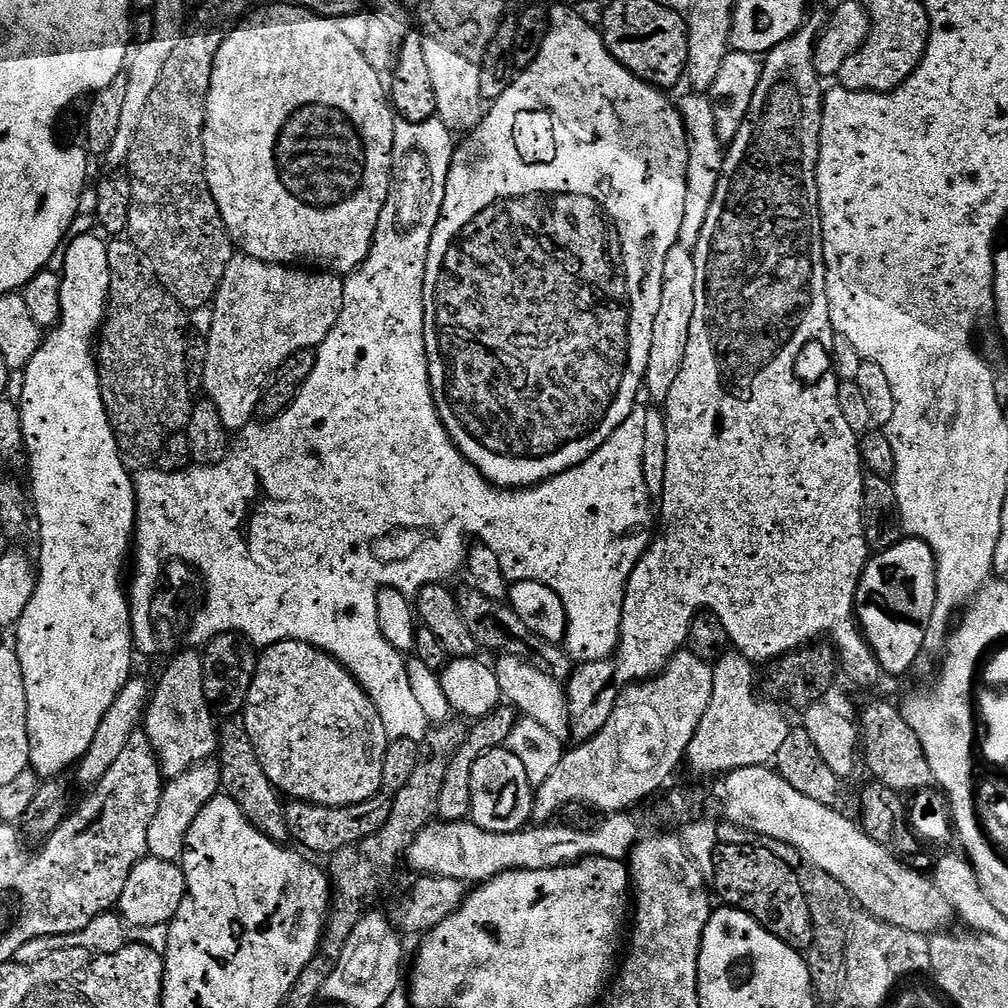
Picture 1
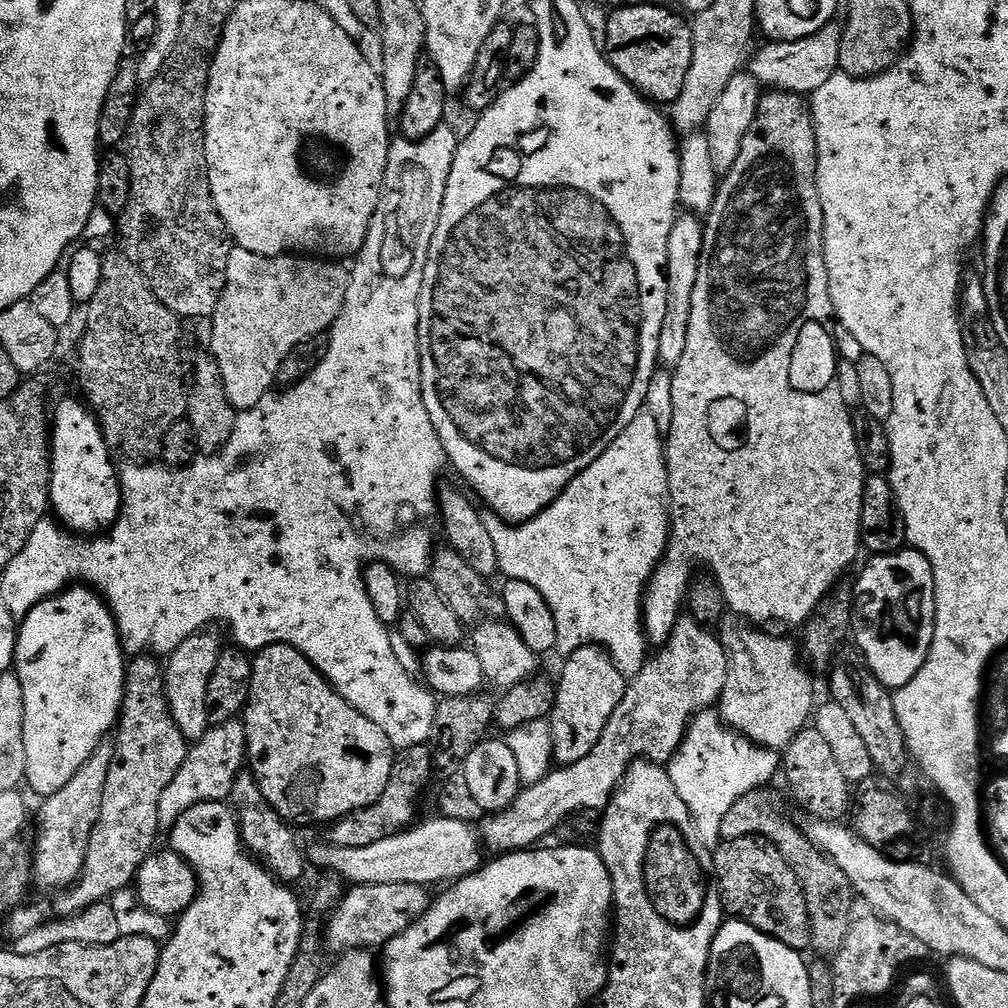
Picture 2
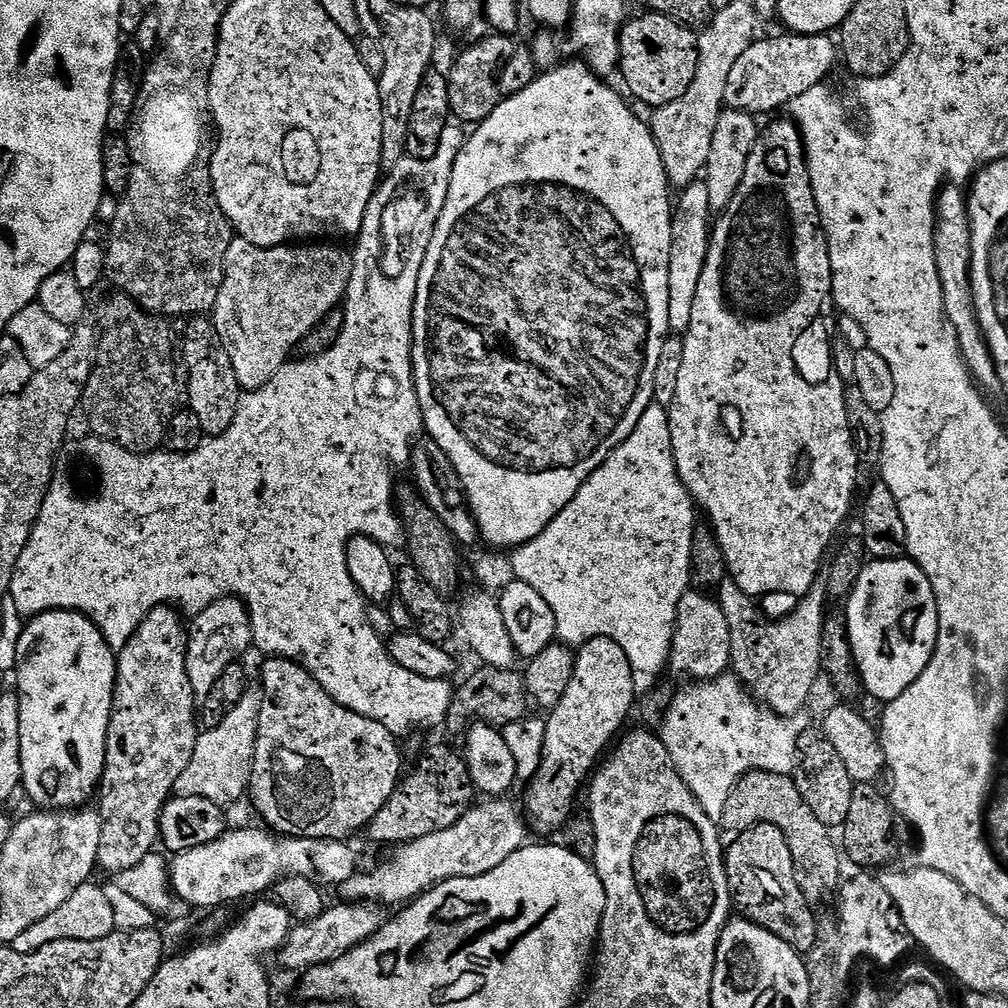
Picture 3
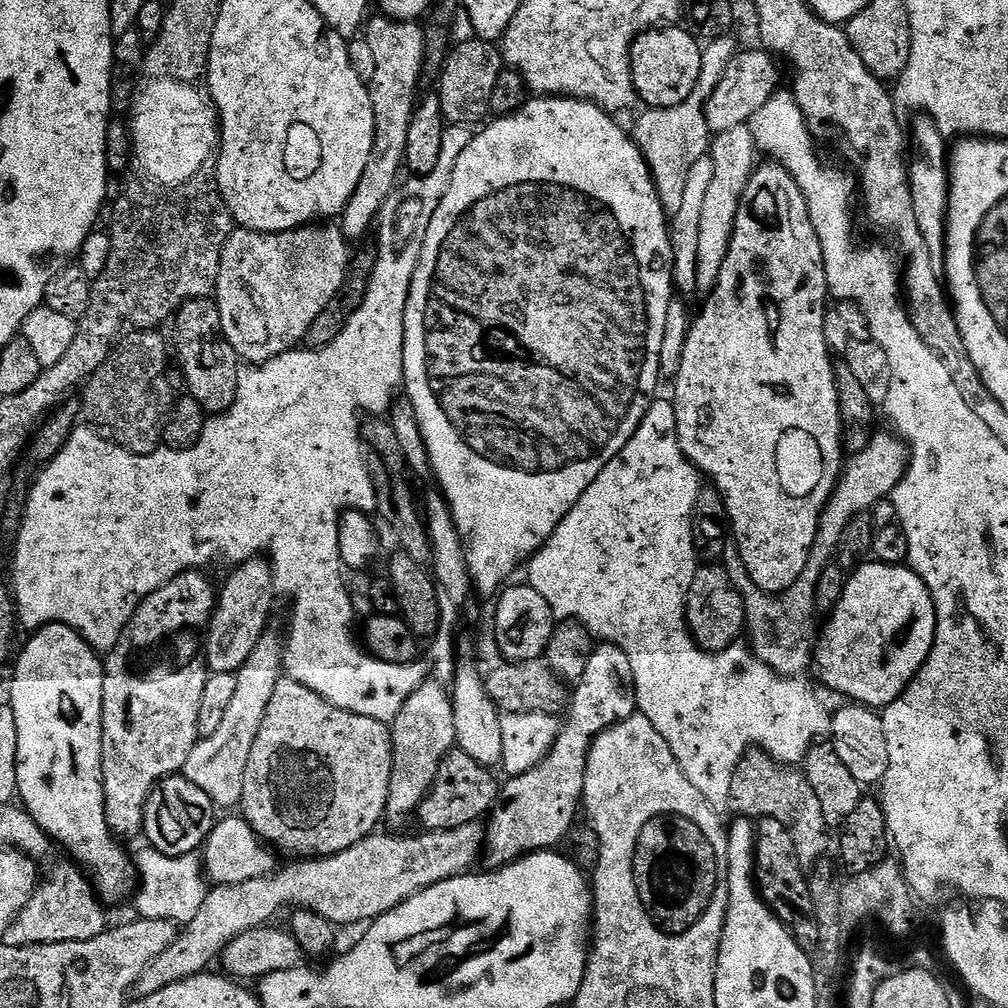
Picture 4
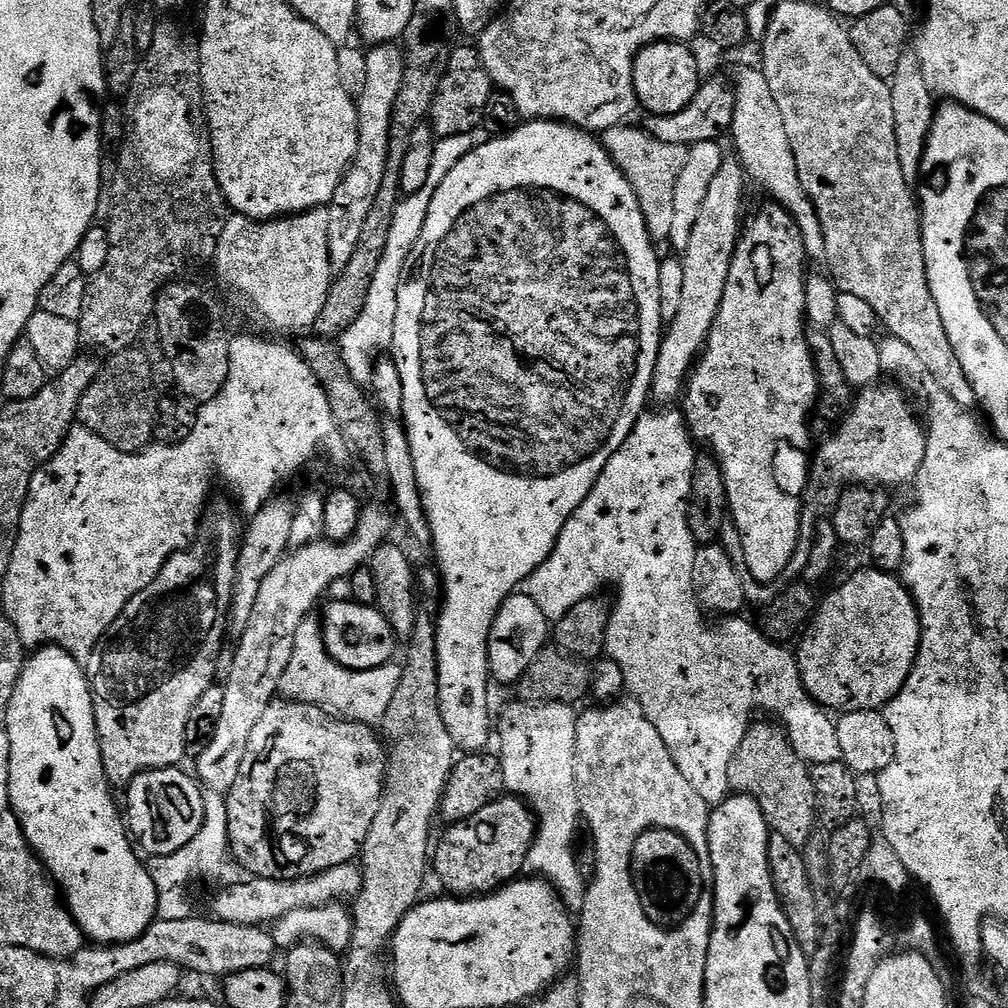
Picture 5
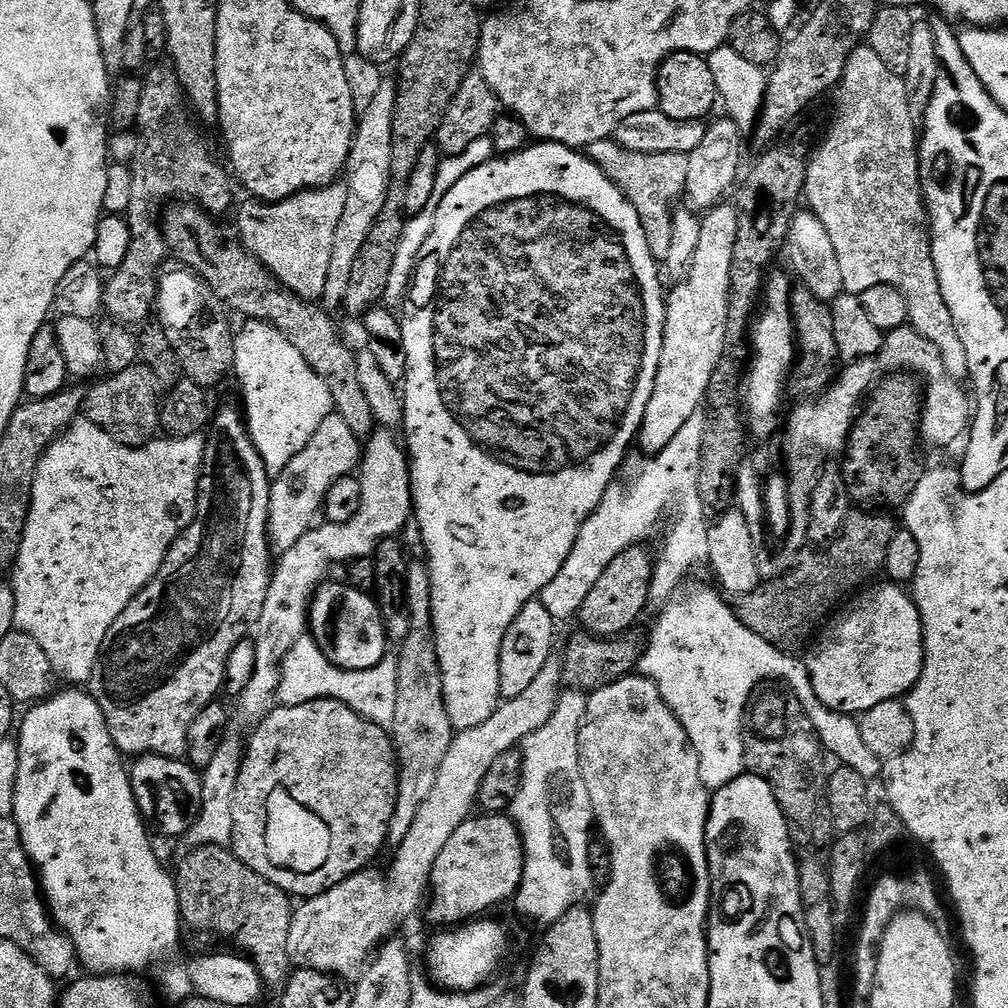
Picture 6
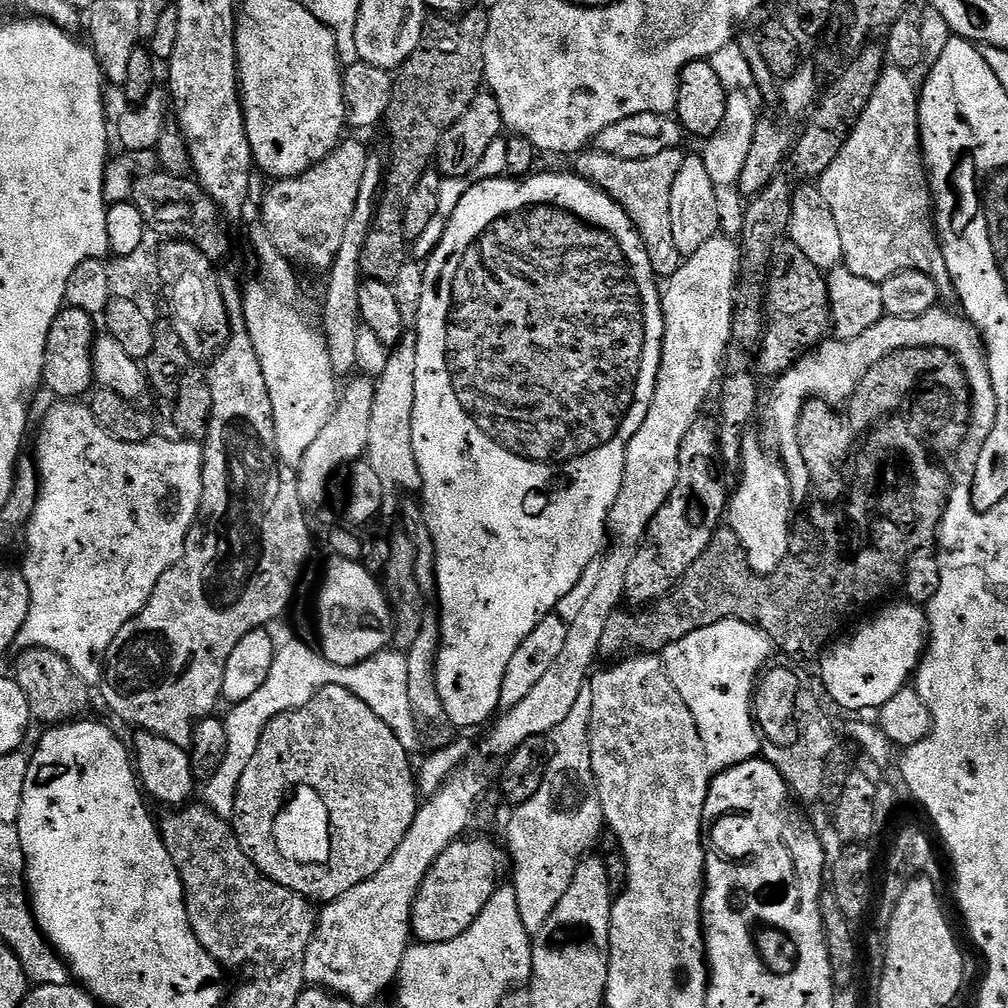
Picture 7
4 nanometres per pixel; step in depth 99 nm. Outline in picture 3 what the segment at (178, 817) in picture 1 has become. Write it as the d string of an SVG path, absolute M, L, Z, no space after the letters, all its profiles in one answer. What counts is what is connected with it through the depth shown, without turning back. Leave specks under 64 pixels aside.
M248 686L241 701L217 725L197 735L194 758L190 758L190 766L186 766L186 770L182 770L182 775L178 777L175 795L206 798L221 806L236 804L243 796L245 799L252 782L252 763L261 708L262 694L259 687Z

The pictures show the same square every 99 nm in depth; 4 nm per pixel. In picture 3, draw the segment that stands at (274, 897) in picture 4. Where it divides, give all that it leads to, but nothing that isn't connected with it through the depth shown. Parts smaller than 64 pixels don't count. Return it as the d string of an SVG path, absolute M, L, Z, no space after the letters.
M512 798L485 799L485 804L477 803L471 807L449 829L393 847L392 857L382 861L373 872L361 871L345 881L342 885L343 899L381 906L404 906L423 892L430 891L434 885L450 878L478 878L482 874L490 874L494 866L502 866L510 854L525 847L529 839L527 836L530 836L521 805L519 808L514 801L508 799Z

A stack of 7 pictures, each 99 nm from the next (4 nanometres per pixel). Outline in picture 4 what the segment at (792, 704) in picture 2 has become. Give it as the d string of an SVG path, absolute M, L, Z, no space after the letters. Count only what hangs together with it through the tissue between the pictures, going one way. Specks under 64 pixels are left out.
M877 431L866 450L855 453L845 463L840 481L836 483L836 491L828 499L828 505L820 515L820 529L812 543L806 570L802 570L800 577L779 594L759 590L743 593L746 632L747 635L752 635L750 647L756 657L766 662L766 666L770 666L779 676L800 678L805 675L807 668L809 671L813 667L814 645L818 640L815 588L819 578L828 564L837 559L846 526L850 526L852 520L871 513L881 500L889 499L909 466L908 445L891 431L888 432Z

